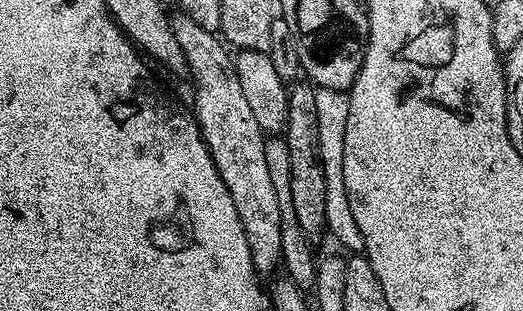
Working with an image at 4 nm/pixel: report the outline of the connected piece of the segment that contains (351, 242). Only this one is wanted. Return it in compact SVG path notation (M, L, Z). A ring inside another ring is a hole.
M323 86L316 89L316 113L320 127L320 160L324 164L324 184L326 199L324 200L324 216L326 230L351 255L358 256L364 251L364 236L360 236L360 228L356 228L356 220L352 216L352 208L348 205L348 196L344 192L344 128L348 128L349 93L345 90L333 90Z

